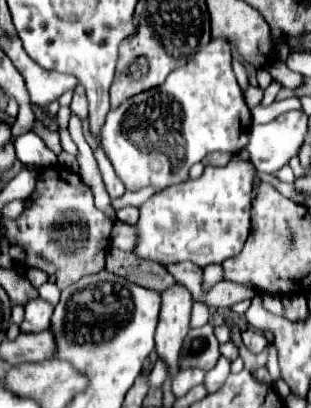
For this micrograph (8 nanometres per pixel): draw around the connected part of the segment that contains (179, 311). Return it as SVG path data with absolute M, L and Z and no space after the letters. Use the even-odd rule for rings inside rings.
M177 284L163 294L163 308L159 314L157 334L155 334L155 350L157 356L167 364L169 378L173 378L179 368L179 352L183 348L183 340L189 332L191 320L191 294L185 286Z

